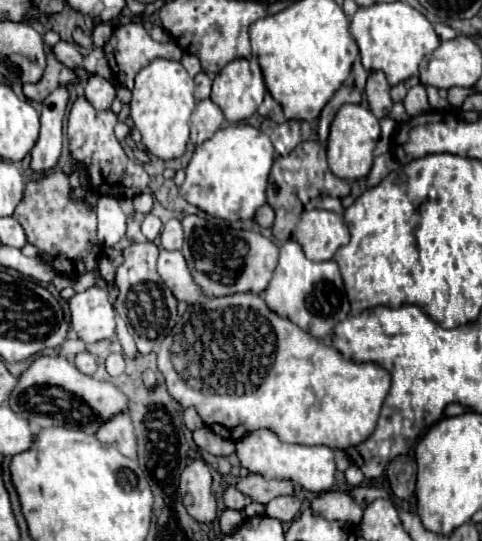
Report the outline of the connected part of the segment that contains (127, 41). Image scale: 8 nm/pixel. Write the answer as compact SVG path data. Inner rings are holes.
M122 24L122 26L116 26L114 28L114 34L112 38L104 44L104 52L108 54L108 64L118 80L120 86L132 90L132 84L134 84L134 76L146 66L150 64L152 60L156 58L168 58L168 60L180 60L182 58L182 50L180 46L176 46L174 42L168 42L168 44L162 44L162 42L156 42L150 38L150 34L144 30L142 24Z

